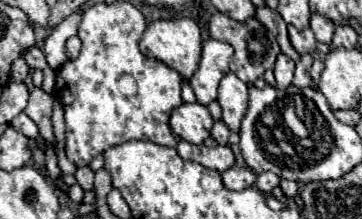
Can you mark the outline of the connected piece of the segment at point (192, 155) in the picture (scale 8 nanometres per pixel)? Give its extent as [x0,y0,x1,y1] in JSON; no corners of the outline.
[176,140,234,172]

